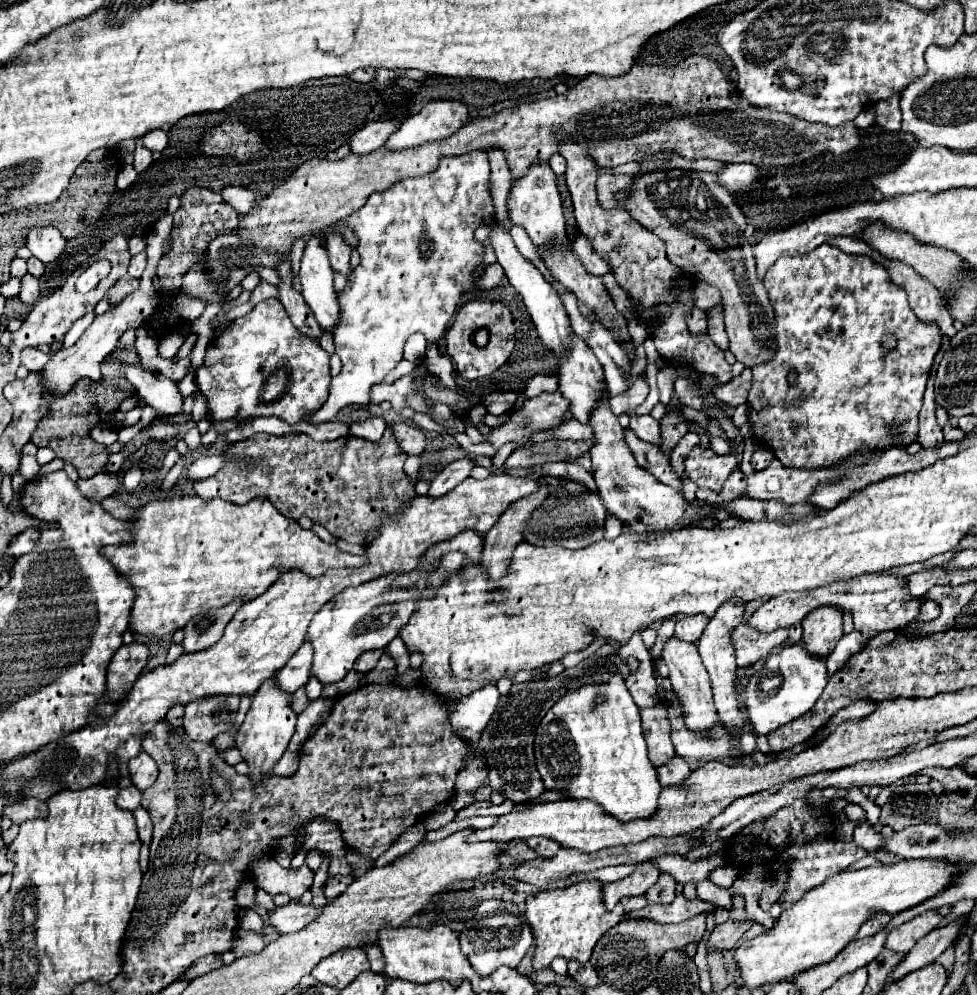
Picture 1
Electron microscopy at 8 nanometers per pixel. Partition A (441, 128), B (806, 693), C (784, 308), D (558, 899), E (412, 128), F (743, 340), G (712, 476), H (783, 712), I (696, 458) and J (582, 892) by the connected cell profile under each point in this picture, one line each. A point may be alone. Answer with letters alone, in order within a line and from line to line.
A E
B H
C
D J
F
G I

